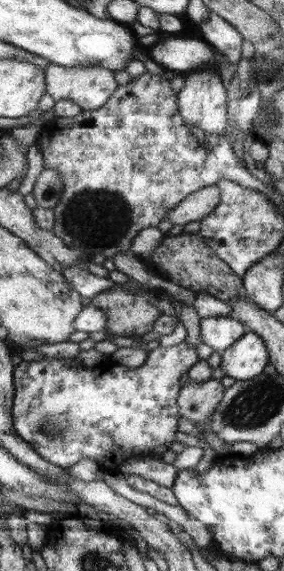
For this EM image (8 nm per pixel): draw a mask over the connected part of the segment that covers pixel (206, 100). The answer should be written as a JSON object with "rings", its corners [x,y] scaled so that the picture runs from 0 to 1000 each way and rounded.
{"rings":[[[754,117],[729,123],[690,123],[648,130],[651,147],[634,158],[634,196],[648,203],[648,215],[665,222],[701,222],[708,231],[746,238],[782,236],[803,222],[803,170],[785,151],[771,123]]]}

